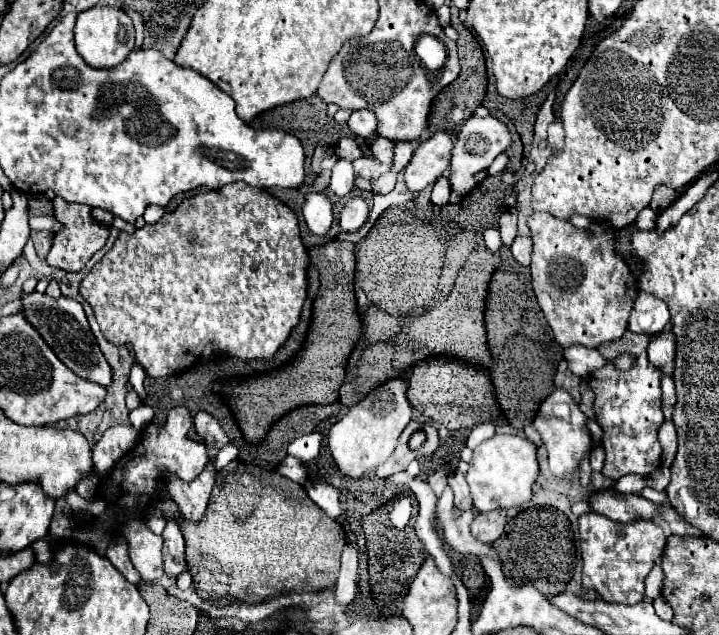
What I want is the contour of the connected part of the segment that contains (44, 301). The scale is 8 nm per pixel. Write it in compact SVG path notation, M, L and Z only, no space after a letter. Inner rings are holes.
M24 294L22 296L24 302L24 314L28 318L28 322L42 334L42 338L48 342L48 346L56 352L56 356L78 376L96 382L100 386L110 386L112 382L112 370L110 364L106 362L102 350L98 348L98 342L88 326L84 308L80 302L72 300L72 298L50 298L48 294Z

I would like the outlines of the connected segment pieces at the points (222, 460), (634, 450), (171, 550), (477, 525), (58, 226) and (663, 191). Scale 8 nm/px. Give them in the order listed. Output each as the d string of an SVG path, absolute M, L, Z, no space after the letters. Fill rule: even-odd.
M226 444L226 446L218 452L218 456L216 456L216 462L214 462L216 470L224 468L224 466L226 466L228 462L232 462L236 456L238 456L238 448L236 448L234 444Z
M628 330L622 338L614 342L606 342L598 346L598 352L606 358L606 366L594 370L586 376L588 386L596 394L594 410L598 424L604 428L604 450L606 450L606 466L602 470L604 476L614 476L612 480L618 480L626 474L638 474L638 476L650 476L660 466L660 440L658 440L658 428L664 422L662 416L662 390L660 390L660 370L652 366L646 358L646 346L652 336L646 334L634 334ZM630 352L636 356L636 366L630 372L618 372L610 360L616 354Z
M168 522L164 532L162 532L162 538L164 538L164 548L162 548L162 558L164 558L164 572L172 578L176 578L178 574L186 572L188 566L186 566L186 554L184 554L184 538L182 538L182 532L178 528L176 522Z
M492 510L492 512L482 512L474 518L472 522L472 534L480 542L496 542L504 534L506 526L506 510Z
M28 212L28 218L32 230L49 230L56 233L63 229L63 225L52 216L34 216L32 212Z
M658 186L656 192L654 192L654 196L652 196L650 206L652 206L654 212L662 212L672 200L674 200L674 190L670 190L666 186Z

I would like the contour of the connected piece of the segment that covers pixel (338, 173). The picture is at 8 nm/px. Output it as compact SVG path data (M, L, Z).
M338 160L338 164L334 166L332 171L330 184L320 194L326 196L326 198L330 198L330 196L346 198L346 196L350 196L352 188L354 188L354 170L352 170L352 164L348 160Z

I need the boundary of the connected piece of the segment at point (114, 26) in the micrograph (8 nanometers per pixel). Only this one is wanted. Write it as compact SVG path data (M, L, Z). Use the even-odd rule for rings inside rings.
M94 6L86 12L80 12L74 26L74 36L76 52L92 68L114 68L126 60L130 50L134 50L134 24L130 16L122 10L108 6Z

